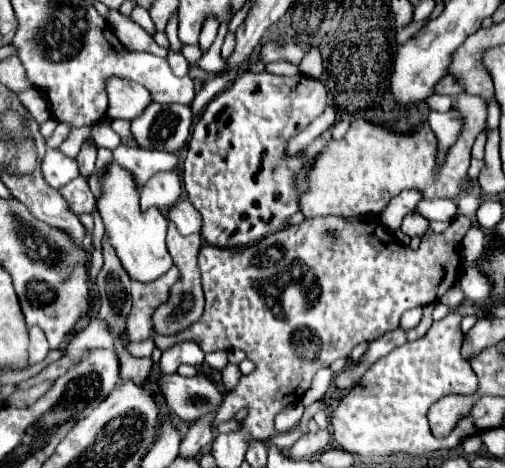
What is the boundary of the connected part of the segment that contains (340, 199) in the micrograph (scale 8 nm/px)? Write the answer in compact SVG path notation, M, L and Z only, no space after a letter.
M462 93L456 97L454 109L464 115L464 127L454 147L450 147L446 163L440 171L434 169L436 137L428 123L420 125L414 133L400 135L386 127L372 125L364 119L356 119L350 131L340 141L330 141L314 171L310 173L310 191L302 195L300 211L306 217L314 215L346 215L346 217L366 217L380 215L390 199L404 189L420 189L426 199L434 197L456 197L468 179L470 149L478 133L486 131L486 101L478 95Z

